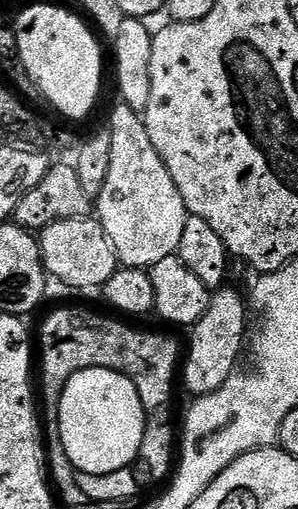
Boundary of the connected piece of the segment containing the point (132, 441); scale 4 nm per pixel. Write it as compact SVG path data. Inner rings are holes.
M118 370L78 371L66 383L60 399L58 439L77 474L109 475L129 468L142 447L145 416L134 383Z

